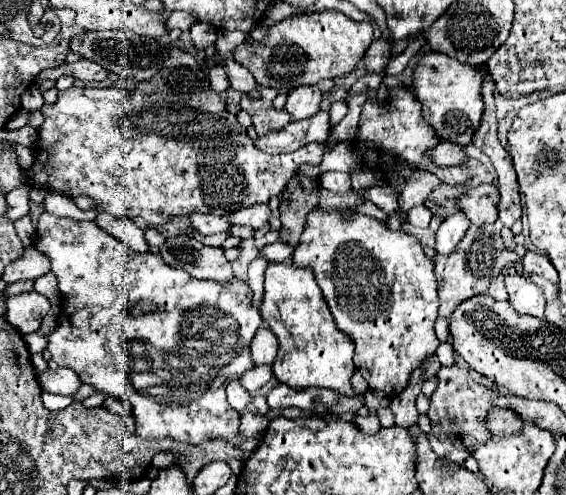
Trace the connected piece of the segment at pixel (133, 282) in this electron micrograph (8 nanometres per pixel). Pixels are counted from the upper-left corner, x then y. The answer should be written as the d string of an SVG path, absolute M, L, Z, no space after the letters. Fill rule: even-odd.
M44 212L38 220L38 240L36 240L36 248L40 252L44 252L50 262L52 262L52 272L54 276L58 278L58 290L62 294L62 302L60 302L60 312L56 316L56 330L50 334L50 344L48 344L48 350L52 354L52 360L58 364L58 366L64 366L64 368L70 368L78 374L80 382L82 384L90 384L96 392L102 392L102 394L108 394L108 396L114 396L114 398L121 401L124 408L124 420L129 420L129 408L132 418L134 418L134 424L136 424L136 434L140 438L164 438L164 436L170 436L178 442L186 442L186 444L200 444L204 440L214 440L214 438L222 438L226 440L228 444L236 444L236 448L242 450L242 460L246 456L250 456L256 446L258 446L258 440L244 440L240 438L239 425L240 414L234 410L227 402L224 388L230 380L236 380L240 378L246 370L254 368L254 362L250 358L250 342L262 322L260 318L260 312L254 310L254 306L250 306L250 286L246 286L246 282L242 280L236 280L234 282L210 282L210 280L196 280L196 278L190 278L184 270L174 270L170 266L166 266L162 262L162 256L160 254L150 254L150 252L144 252L144 254L138 254L138 252L132 252L128 246L124 246L122 242L118 242L118 238L106 234L102 228L98 228L94 222L80 222L80 220L70 220L70 218L58 218L58 216L52 216L48 212ZM100 268L126 268L124 270L114 270L118 274L126 274L126 276L100 276L100 272L110 272L110 270L100 270Z

